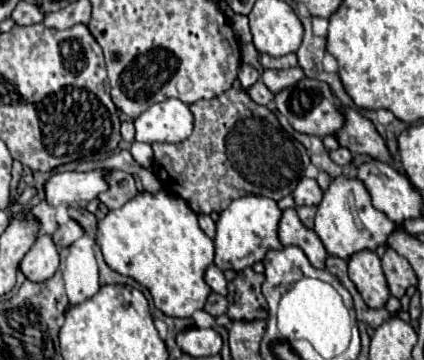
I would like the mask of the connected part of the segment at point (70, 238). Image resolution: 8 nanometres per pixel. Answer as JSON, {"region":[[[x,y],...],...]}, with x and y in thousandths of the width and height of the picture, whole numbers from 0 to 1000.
{"region":[[[165,608],[156,625],[146,625],[146,631],[137,631],[137,636],[127,642],[123,664],[127,664],[127,675],[132,675],[137,686],[160,686],[160,681],[170,681],[179,664],[189,664],[193,653],[198,653],[198,636],[193,636],[175,608]]]}

